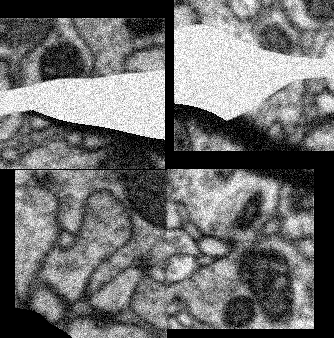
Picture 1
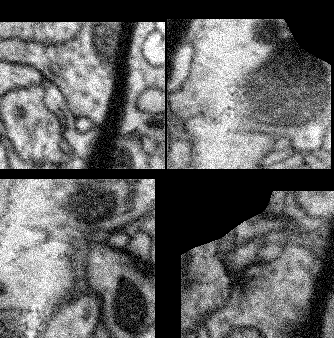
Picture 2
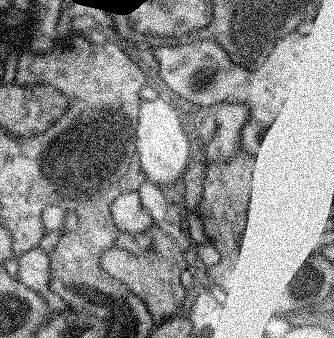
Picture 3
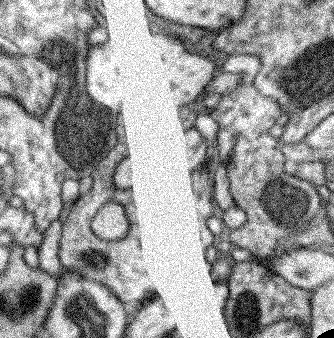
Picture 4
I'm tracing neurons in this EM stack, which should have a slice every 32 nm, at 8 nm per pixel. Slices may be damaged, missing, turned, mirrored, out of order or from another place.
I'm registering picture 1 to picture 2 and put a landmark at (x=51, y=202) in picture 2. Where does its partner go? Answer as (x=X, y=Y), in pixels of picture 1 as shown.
(x=257, y=114)

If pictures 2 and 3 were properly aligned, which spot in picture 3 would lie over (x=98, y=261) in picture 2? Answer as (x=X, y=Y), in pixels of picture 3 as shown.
(x=201, y=301)

